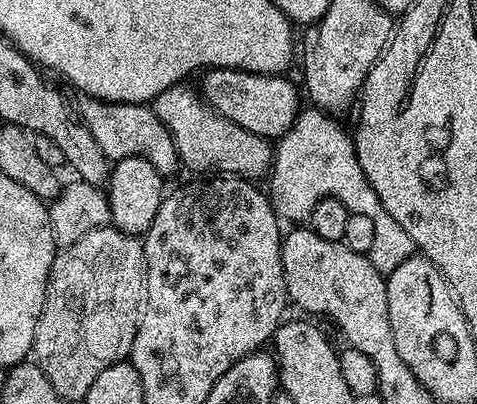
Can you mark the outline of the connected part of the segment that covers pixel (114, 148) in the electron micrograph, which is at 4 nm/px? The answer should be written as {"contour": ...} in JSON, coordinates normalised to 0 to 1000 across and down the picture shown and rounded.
{"contour":[[[182,240],[166,248],[166,292],[197,329],[197,349],[205,349],[205,369],[231,399],[262,394],[264,389],[298,389],[331,418],[331,428],[358,438],[369,413],[379,411],[373,369],[356,339],[356,329],[340,300],[319,277],[317,262],[300,255],[226,255],[220,245],[189,245]]]}

